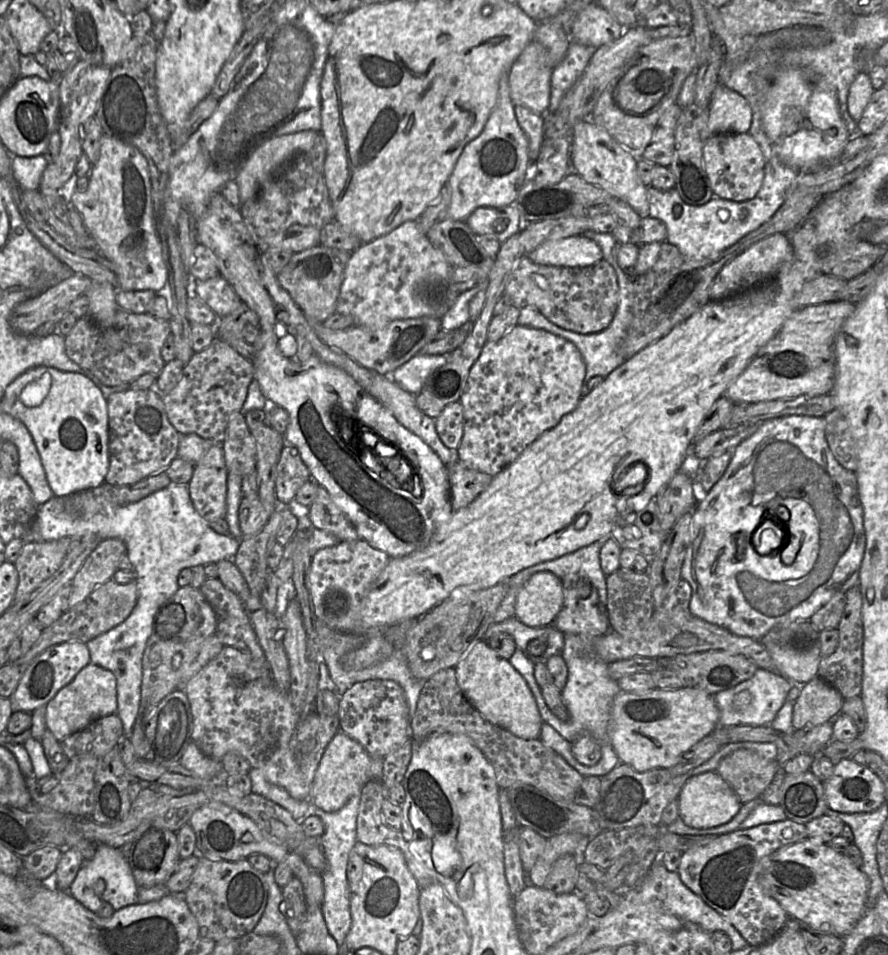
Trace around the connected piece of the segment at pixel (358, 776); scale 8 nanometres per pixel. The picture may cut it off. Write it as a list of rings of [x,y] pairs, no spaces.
[[[338,731],[325,750],[312,783],[311,800],[325,812],[336,812],[356,795],[361,794],[364,786],[372,780],[372,758],[360,743]]]

